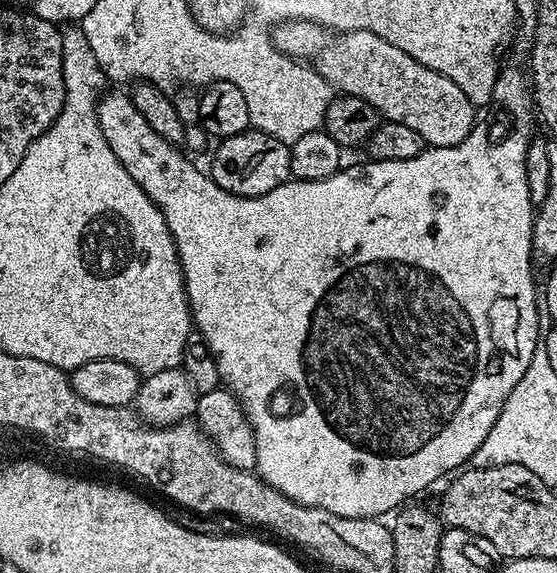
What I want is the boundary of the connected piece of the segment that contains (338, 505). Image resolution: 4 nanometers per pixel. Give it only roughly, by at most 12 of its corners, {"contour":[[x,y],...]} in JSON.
{"contour":[[524,71],[461,144],[225,192],[126,93],[255,470],[398,511],[541,343]]}

